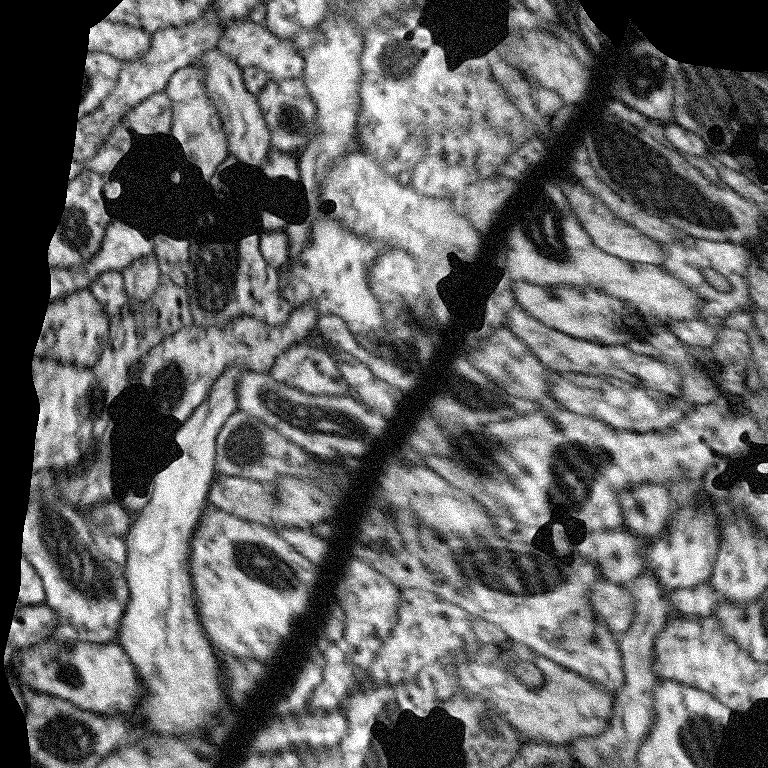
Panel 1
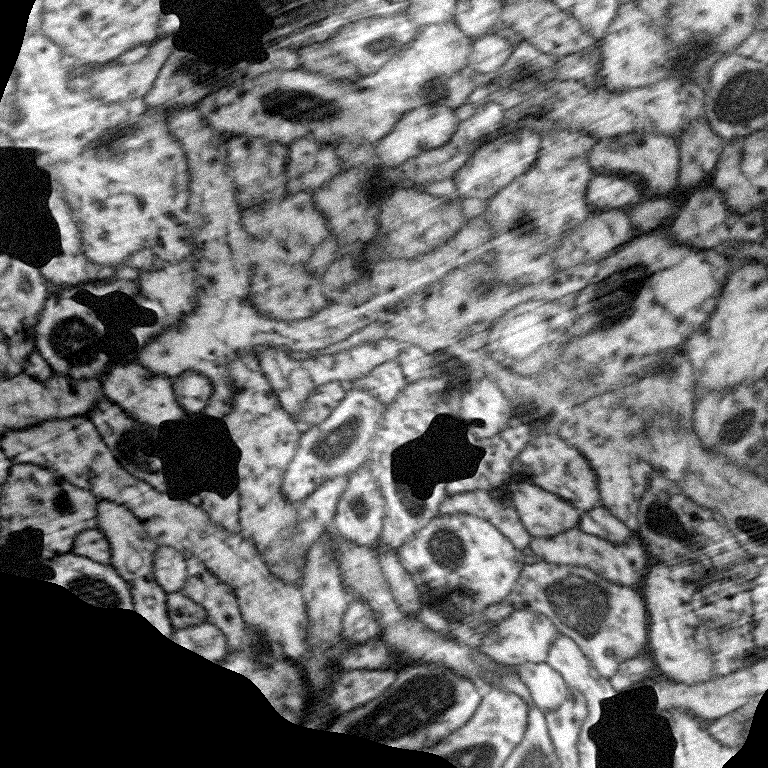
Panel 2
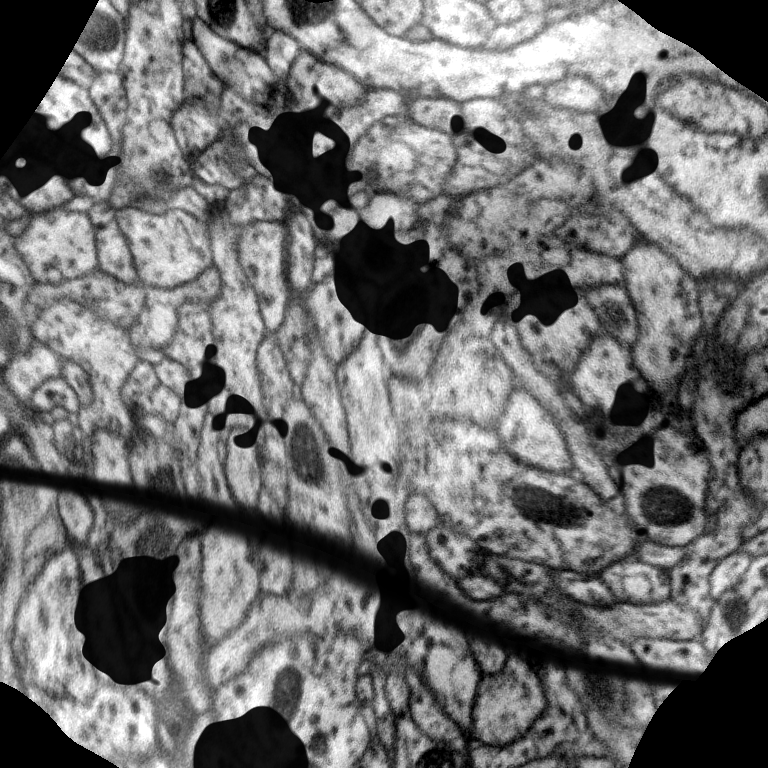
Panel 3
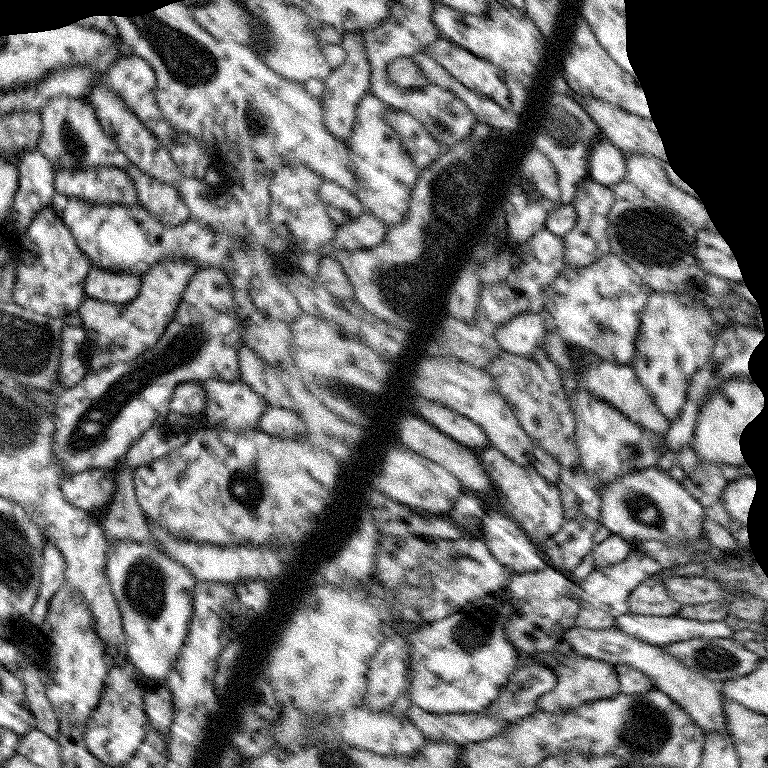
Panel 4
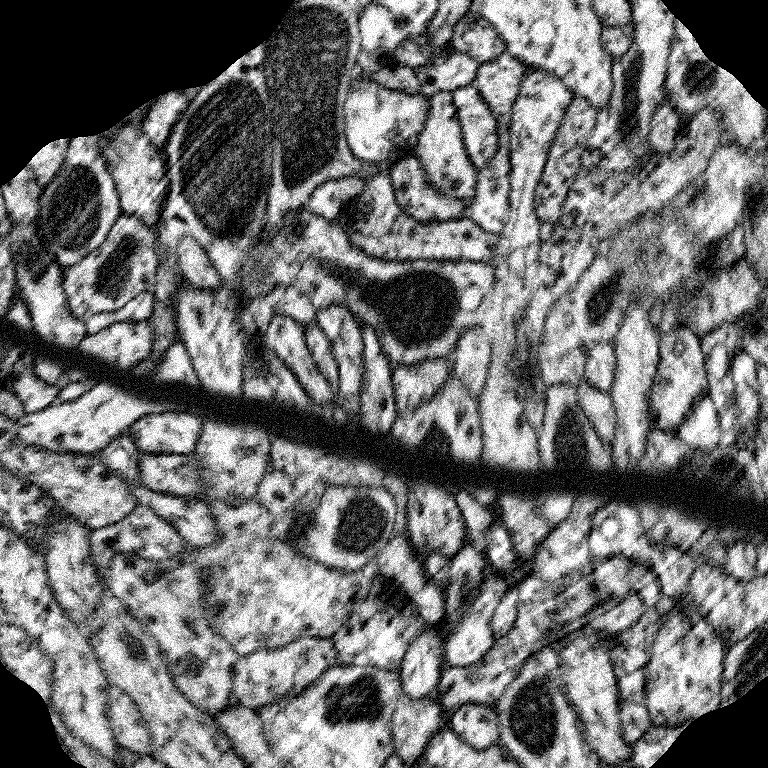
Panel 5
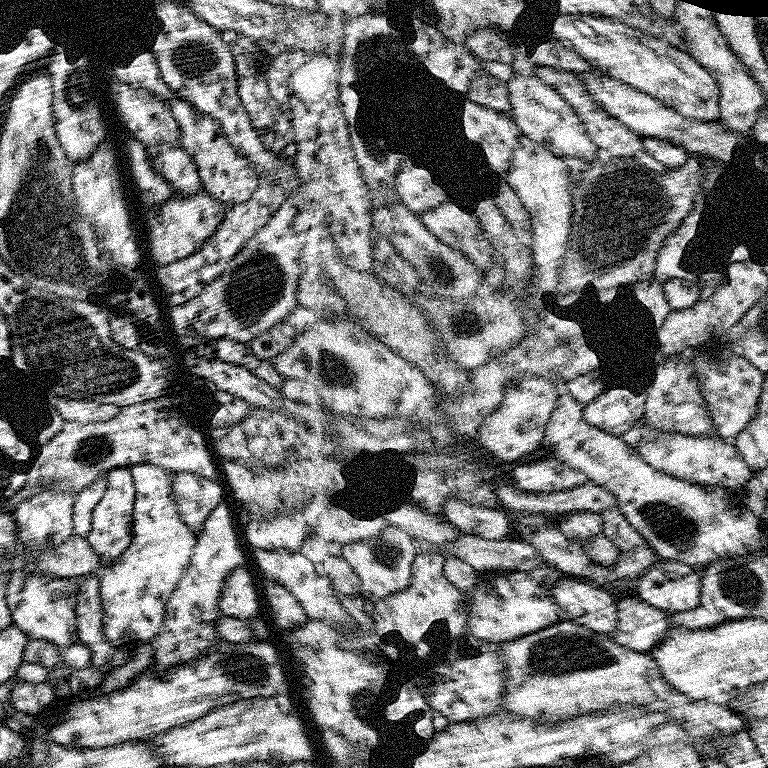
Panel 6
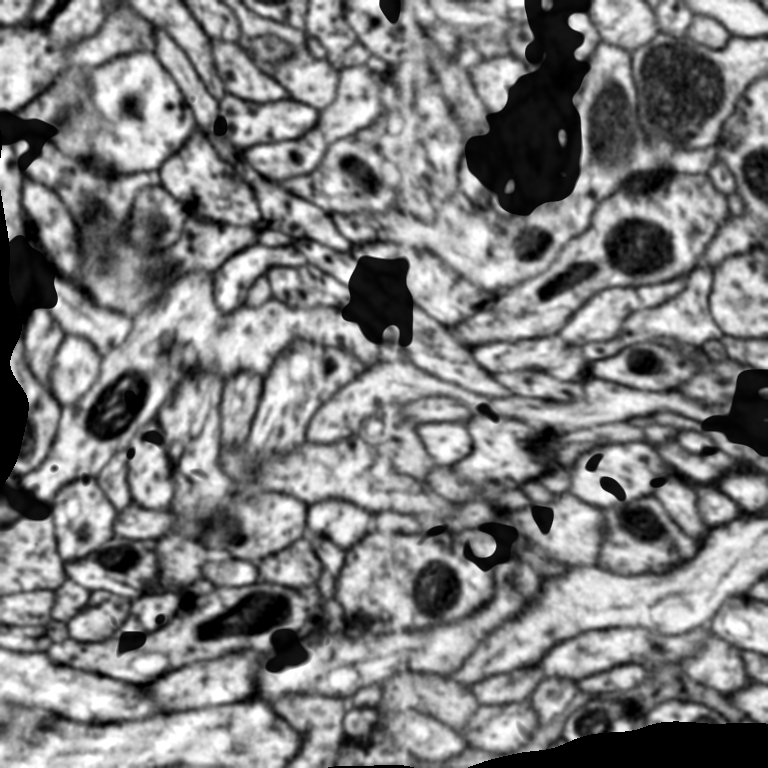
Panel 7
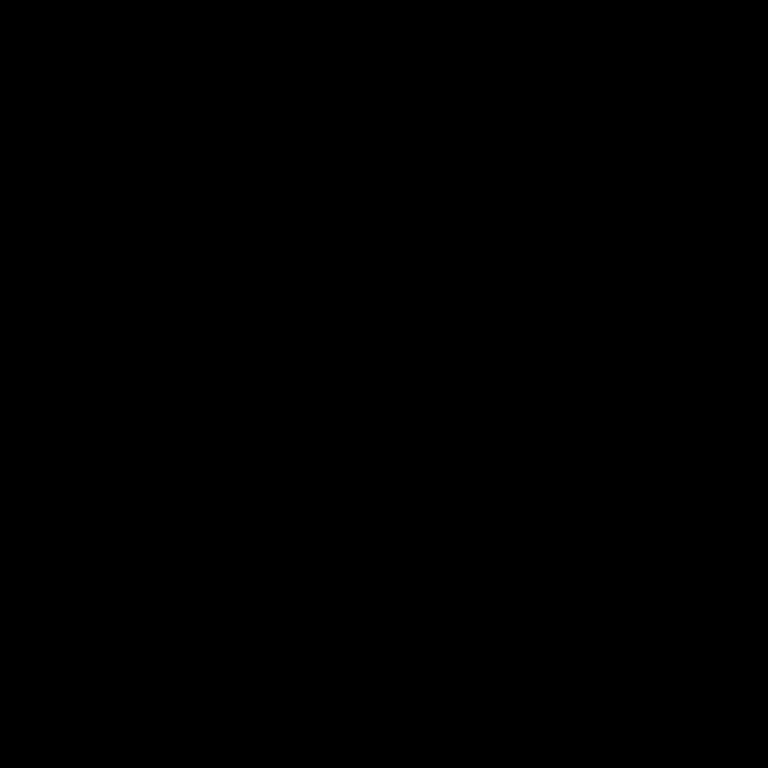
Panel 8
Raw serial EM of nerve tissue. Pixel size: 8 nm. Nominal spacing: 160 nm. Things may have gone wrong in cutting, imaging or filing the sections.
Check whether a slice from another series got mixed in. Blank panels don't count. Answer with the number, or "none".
none

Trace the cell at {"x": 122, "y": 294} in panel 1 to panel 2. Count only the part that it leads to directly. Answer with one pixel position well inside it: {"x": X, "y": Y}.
{"x": 183, "y": 612}

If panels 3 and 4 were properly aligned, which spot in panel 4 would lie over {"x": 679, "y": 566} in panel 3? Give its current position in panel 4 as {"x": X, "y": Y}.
{"x": 88, "y": 537}

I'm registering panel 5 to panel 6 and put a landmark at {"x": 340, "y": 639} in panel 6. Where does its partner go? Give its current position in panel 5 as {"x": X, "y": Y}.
{"x": 238, "y": 557}

